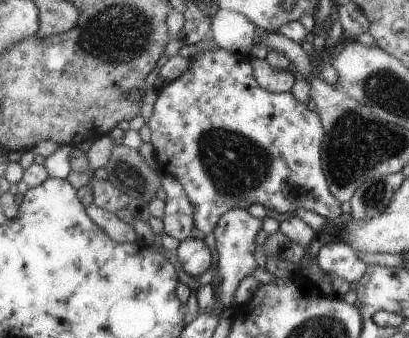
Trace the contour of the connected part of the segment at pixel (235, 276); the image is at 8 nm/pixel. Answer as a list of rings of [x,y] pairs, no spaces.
[[[233,208],[220,215],[212,230],[216,240],[216,253],[218,254],[215,276],[218,283],[215,287],[215,297],[224,309],[232,308],[231,301],[238,284],[257,268],[253,253],[256,249],[254,236],[261,229],[261,220],[252,218],[244,209]]]

